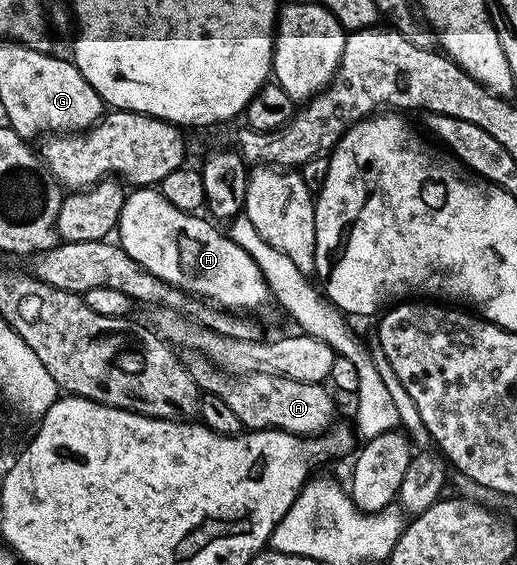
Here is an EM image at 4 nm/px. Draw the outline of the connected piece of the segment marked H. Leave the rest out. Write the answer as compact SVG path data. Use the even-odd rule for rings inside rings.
M137 187L125 198L123 211L117 220L115 237L121 249L127 251L127 255L131 255L135 263L147 267L151 275L179 287L198 299L204 299L218 309L249 311L245 309L261 309L265 304L270 304L269 284L258 272L256 263L250 260L243 247L235 243L230 236L222 230L221 234L212 220L206 220L197 213L179 211L179 207L167 203L167 199L163 199L163 195L156 188Z

